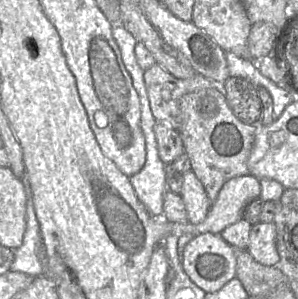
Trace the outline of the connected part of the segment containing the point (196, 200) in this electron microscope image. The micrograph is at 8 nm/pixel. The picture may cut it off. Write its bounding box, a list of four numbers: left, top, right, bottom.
[181,170,211,223]

